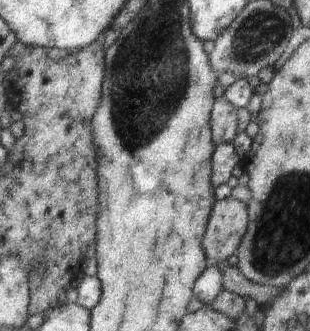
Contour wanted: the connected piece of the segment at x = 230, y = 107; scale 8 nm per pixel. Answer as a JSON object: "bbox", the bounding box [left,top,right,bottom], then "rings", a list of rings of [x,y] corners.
{"bbox":[211,96,238,146],"rings":[[[225,96],[215,98],[211,116],[212,142],[216,146],[224,142],[232,143],[238,130],[238,108]]]}

